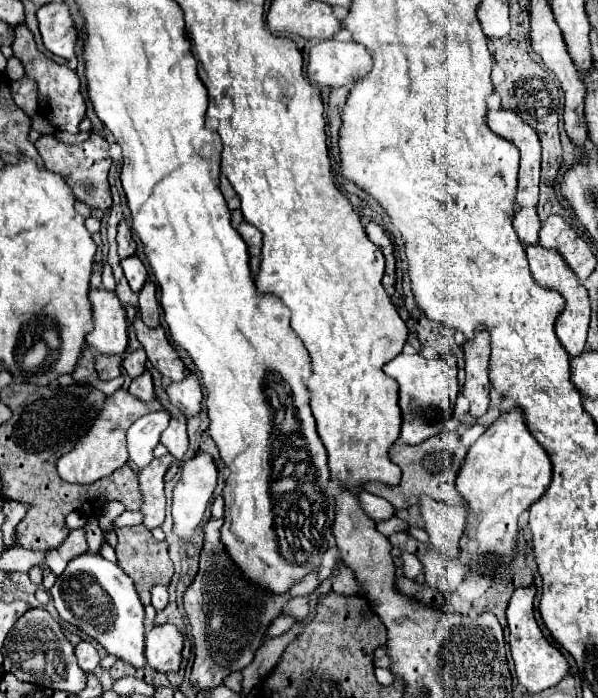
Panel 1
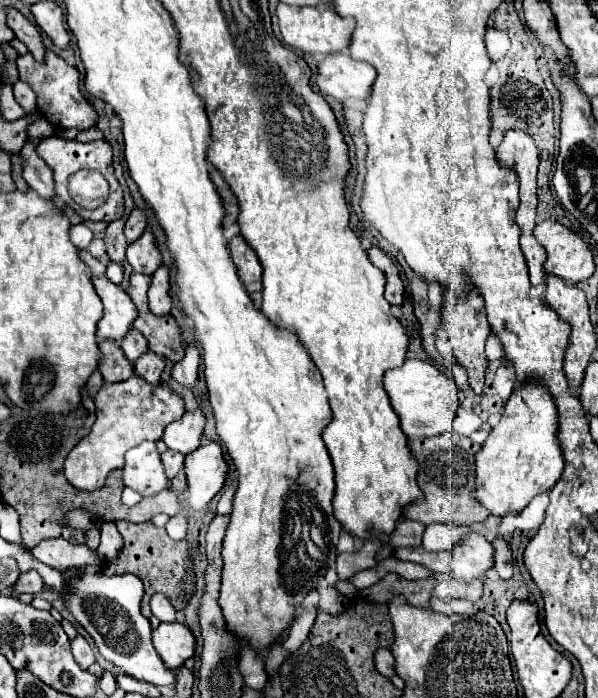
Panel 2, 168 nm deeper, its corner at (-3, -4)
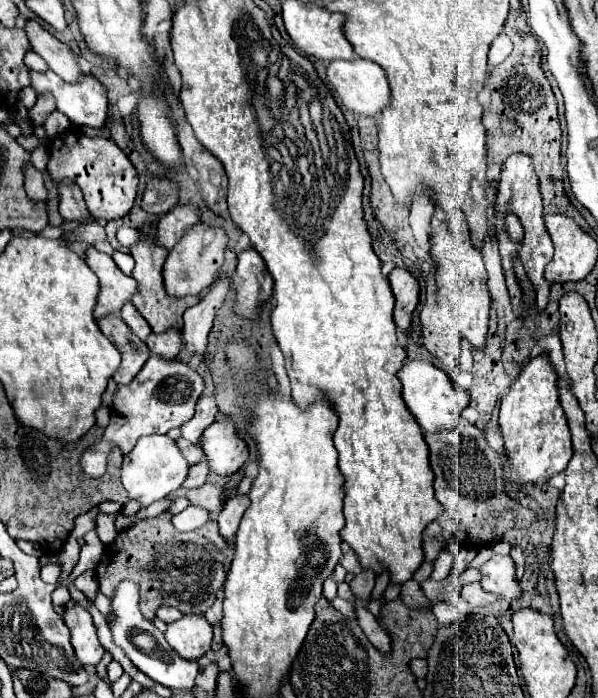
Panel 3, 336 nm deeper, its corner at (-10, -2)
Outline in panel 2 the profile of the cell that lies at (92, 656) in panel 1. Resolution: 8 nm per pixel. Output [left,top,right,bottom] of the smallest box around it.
[72,635,94,669]

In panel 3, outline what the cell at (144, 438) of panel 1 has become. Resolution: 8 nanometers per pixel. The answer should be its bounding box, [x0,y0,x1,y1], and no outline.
[121,435,187,507]

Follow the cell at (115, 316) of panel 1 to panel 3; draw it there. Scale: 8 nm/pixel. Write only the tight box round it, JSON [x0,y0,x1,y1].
[85,249,137,319]

